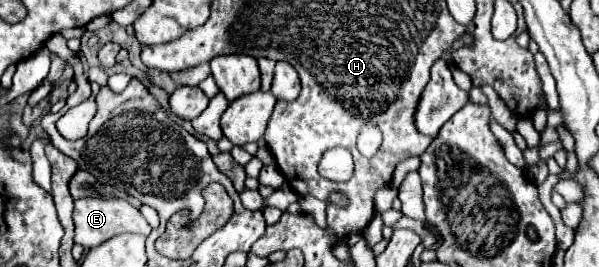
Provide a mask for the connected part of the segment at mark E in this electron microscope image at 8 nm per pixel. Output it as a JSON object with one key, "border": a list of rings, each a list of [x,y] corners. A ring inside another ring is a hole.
{"border":[[[80,198],[80,200],[76,200],[74,224],[76,224],[74,242],[80,244],[80,246],[84,246],[86,250],[90,250],[94,246],[100,246],[108,238],[124,234],[124,232],[144,234],[144,236],[148,236],[152,232],[150,224],[144,220],[144,216],[140,214],[140,210],[134,208],[132,204],[128,204],[122,198]]]}

